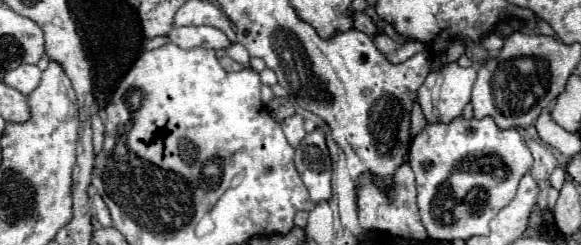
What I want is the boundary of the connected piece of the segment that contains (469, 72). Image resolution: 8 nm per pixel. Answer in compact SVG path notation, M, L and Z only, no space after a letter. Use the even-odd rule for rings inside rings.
M456 62L432 70L418 90L418 102L424 118L432 122L452 122L470 102L474 86L474 68L460 68Z

